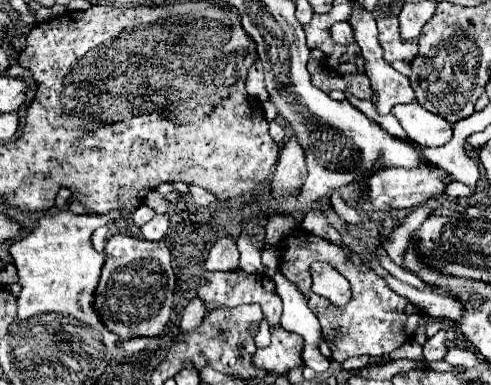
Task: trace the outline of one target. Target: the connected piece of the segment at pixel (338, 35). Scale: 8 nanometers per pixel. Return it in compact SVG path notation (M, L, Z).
M336 22L332 28L330 28L330 34L332 34L332 40L336 44L352 44L354 42L354 32L350 28L348 22Z

